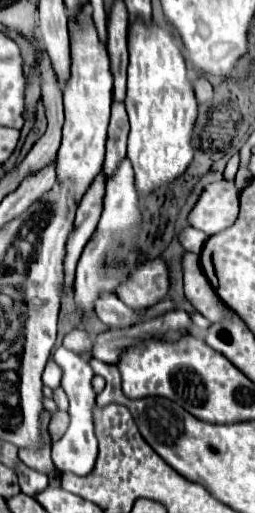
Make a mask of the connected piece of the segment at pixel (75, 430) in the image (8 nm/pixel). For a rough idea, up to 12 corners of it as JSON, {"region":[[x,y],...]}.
{"region":[[61,346],[69,428],[53,444],[63,472],[87,476],[97,460],[93,368]]}

